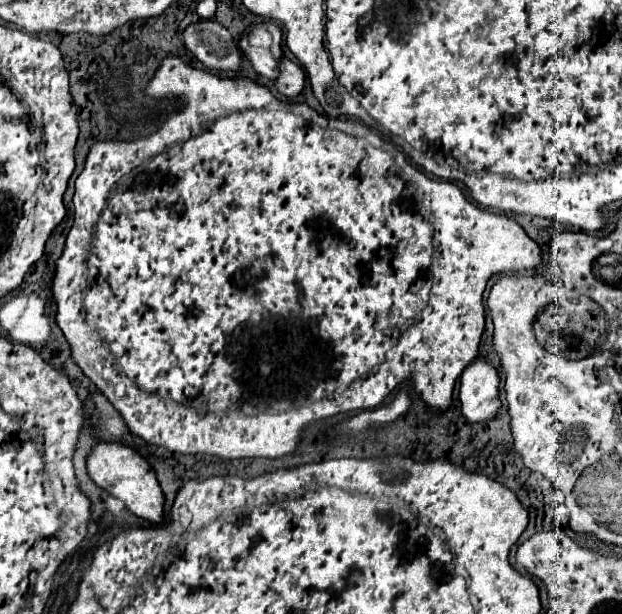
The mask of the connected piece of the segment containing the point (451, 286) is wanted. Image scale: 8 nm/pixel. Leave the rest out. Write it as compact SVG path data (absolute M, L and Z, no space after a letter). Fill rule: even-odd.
M169 56L145 84L143 94L155 100L175 100L179 108L171 110L149 136L99 140L91 144L85 168L75 180L75 220L67 234L63 254L55 262L51 286L57 304L55 320L71 346L73 362L77 362L83 374L105 394L129 430L149 444L181 454L281 458L295 452L297 440L309 424L323 422L337 414L377 408L393 390L407 384L427 404L431 414L443 414L451 406L455 380L477 356L485 322L483 292L489 278L505 272L537 272L537 268L543 266L539 244L507 216L477 208L465 198L457 184L427 178L413 166L398 172L393 149L399 148L381 138L375 129L351 118L343 120L345 126L339 130L329 128L331 118L319 114L305 102L281 102L265 86L249 78L223 78ZM117 384L125 388L121 398L115 396Z

